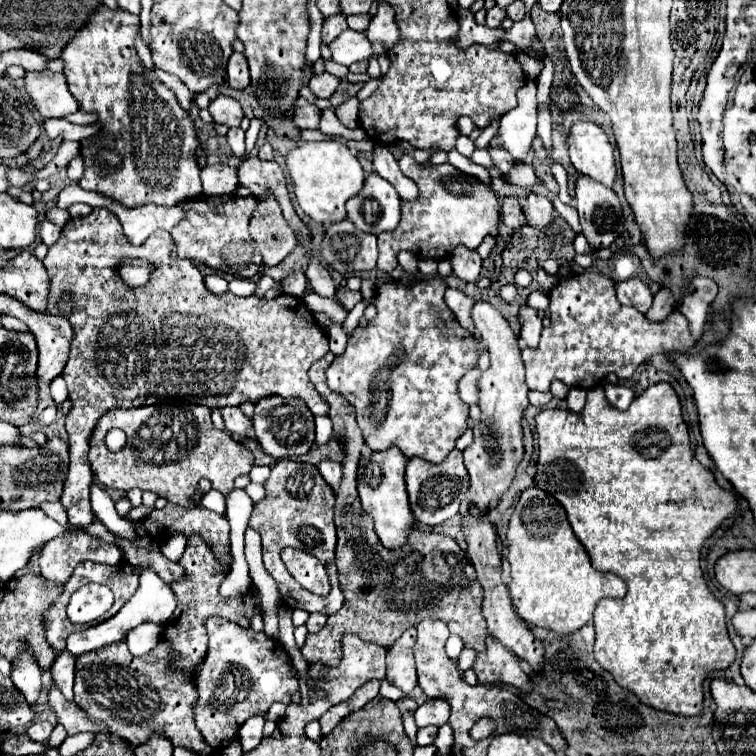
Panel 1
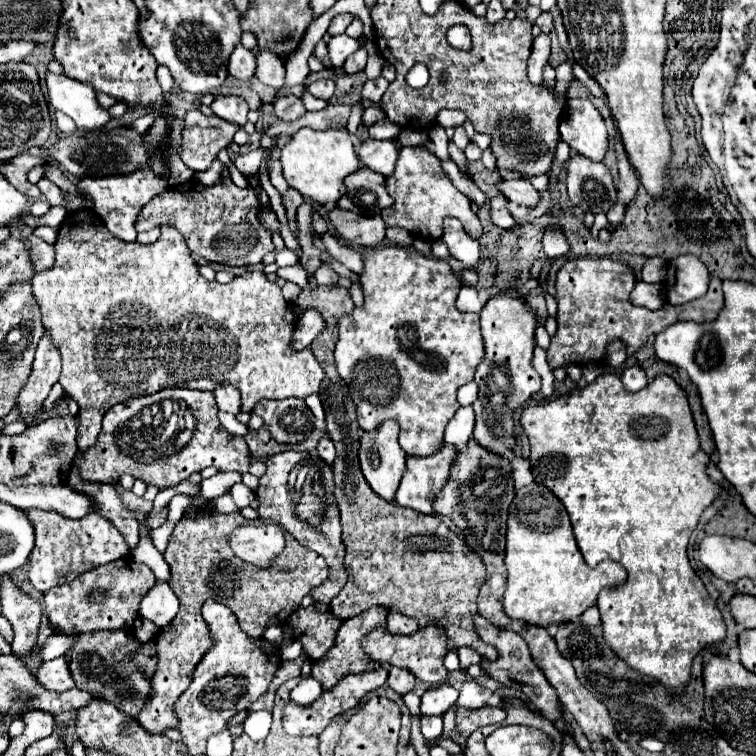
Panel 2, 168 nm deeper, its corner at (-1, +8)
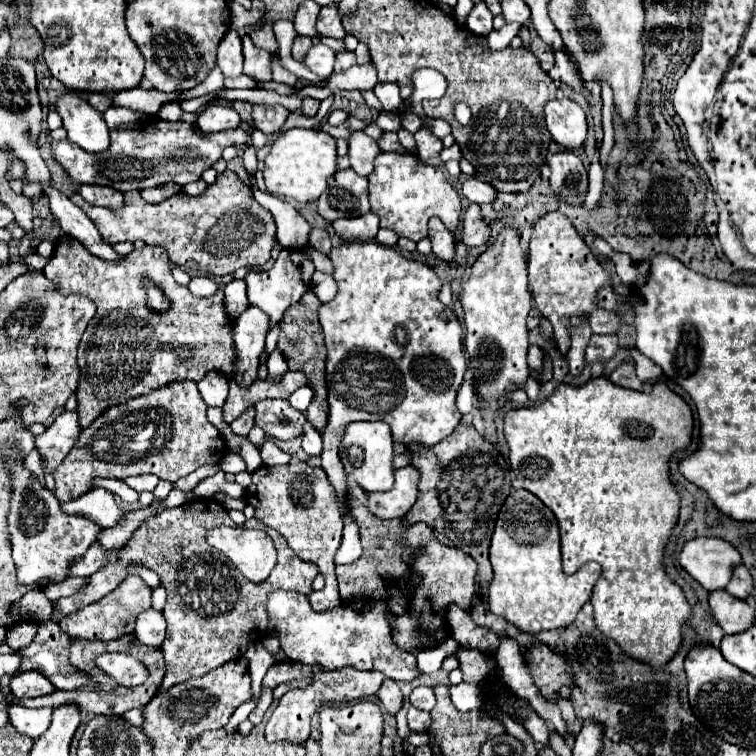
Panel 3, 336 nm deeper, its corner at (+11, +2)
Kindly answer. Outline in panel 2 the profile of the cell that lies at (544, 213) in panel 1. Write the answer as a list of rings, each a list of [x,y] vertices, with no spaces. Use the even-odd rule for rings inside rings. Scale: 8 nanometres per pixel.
[[[516,178],[516,180],[504,180],[498,184],[500,192],[510,200],[516,202],[520,206],[528,206],[534,208],[540,202],[540,194],[538,190],[532,186],[530,180],[526,178]]]

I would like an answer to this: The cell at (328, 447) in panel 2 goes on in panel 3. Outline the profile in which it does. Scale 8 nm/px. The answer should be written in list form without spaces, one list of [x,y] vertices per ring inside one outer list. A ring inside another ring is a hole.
[[[310,424],[304,428],[304,434],[302,434],[302,448],[306,454],[310,456],[318,456],[320,450],[322,450],[322,436],[316,428],[312,428]]]

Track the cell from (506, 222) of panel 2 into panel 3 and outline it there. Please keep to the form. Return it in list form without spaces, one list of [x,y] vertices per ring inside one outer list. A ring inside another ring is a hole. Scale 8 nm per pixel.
[[[472,204],[462,222],[462,232],[460,232],[460,242],[466,246],[482,246],[490,238],[490,228],[482,220],[482,210],[478,204]]]

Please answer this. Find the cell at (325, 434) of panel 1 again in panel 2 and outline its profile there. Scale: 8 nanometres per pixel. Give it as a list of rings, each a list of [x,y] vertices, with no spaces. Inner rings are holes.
[[[316,394],[316,396],[308,396],[308,398],[306,398],[306,404],[308,404],[308,408],[312,410],[312,414],[316,416],[316,420],[322,422],[322,420],[324,420],[324,408],[322,408],[322,402],[320,402],[318,394]]]

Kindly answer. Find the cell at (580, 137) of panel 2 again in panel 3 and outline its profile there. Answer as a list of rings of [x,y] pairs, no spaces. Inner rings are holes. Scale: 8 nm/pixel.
[[[564,96],[546,104],[546,126],[552,138],[568,150],[580,148],[588,132],[584,110],[574,100]]]

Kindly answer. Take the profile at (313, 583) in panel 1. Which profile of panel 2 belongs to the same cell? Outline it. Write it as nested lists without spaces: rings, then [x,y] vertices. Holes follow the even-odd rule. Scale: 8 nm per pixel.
[[[240,512],[182,518],[168,540],[166,562],[170,566],[170,588],[180,600],[180,612],[166,628],[160,630],[156,638],[158,664],[152,676],[154,696],[144,706],[144,712],[140,712],[138,716],[138,724],[148,734],[164,734],[166,730],[178,726],[174,704],[180,698],[180,694],[188,688],[192,672],[204,656],[208,644],[212,644],[208,640],[208,626],[204,624],[200,614],[204,600],[218,598],[218,602],[232,608],[240,622],[240,628],[248,632],[248,636],[262,638],[266,626],[282,622],[282,610],[286,622],[286,618],[294,612],[294,608],[300,606],[302,598],[310,592],[310,588],[320,586],[328,576],[326,560],[320,554],[300,546],[300,542],[288,532],[284,532],[284,552],[278,558],[274,558],[272,566],[260,568],[240,560],[228,544],[228,536],[232,534],[232,530],[244,524],[246,518]]]

